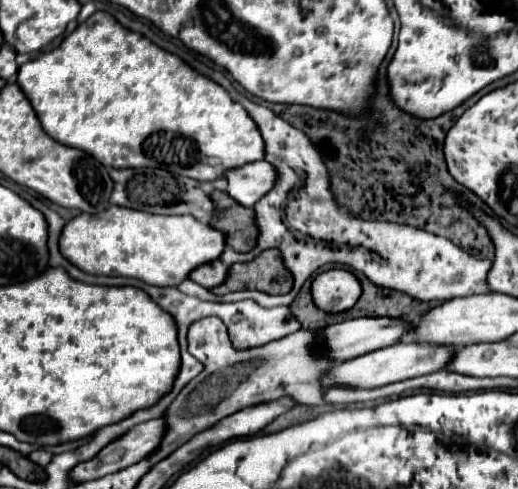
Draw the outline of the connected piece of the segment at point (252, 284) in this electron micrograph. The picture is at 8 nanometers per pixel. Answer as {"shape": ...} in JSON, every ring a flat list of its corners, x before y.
{"shape":[[263,250,255,260,243,262,243,264,233,264,229,268,229,274,223,284,211,288,213,294,227,294,231,290,261,290,267,294,287,294,293,286,293,276,289,276,287,268,283,266,283,260,277,250]]}

